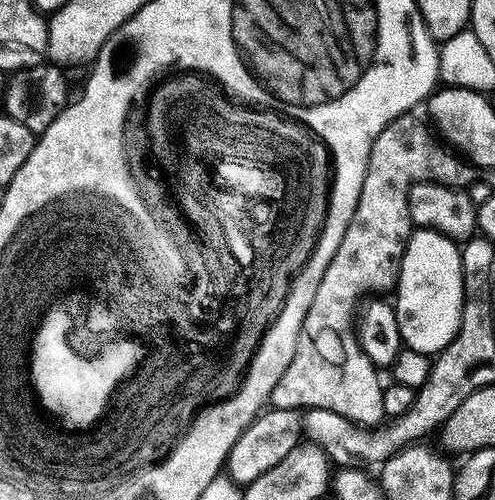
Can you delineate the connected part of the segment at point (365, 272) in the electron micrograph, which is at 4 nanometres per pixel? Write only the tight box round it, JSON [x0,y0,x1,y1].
[270,113,478,427]

